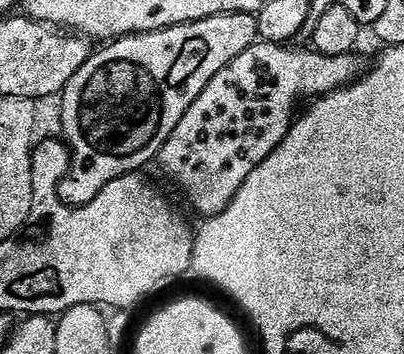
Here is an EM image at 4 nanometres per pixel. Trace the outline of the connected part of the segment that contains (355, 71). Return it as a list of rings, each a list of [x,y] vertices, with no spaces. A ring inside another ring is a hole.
[[[259,40],[252,47],[248,47],[248,51],[236,55],[236,59],[232,59],[232,63],[228,63],[228,67],[224,67],[220,75],[216,75],[212,83],[208,83],[208,87],[204,87],[196,103],[192,103],[184,119],[180,119],[176,131],[172,131],[168,143],[164,143],[164,147],[159,151],[157,164],[162,164],[163,171],[182,188],[182,193],[190,200],[191,207],[202,213],[203,218],[222,213],[228,203],[236,199],[236,191],[244,187],[244,179],[248,179],[248,175],[252,175],[252,171],[256,171],[256,167],[260,167],[260,163],[264,163],[264,159],[268,159],[268,155],[272,155],[276,147],[280,147],[296,120],[298,104],[305,97],[324,97],[327,93],[345,89],[363,76],[362,61],[354,53],[333,57],[315,53],[310,47],[290,48],[294,47]]]

